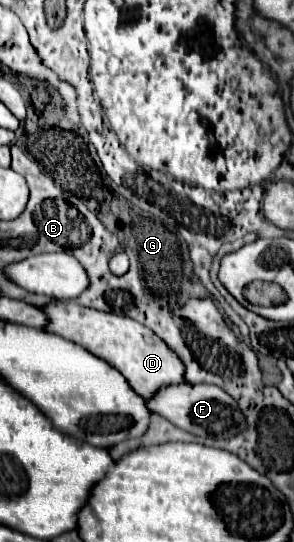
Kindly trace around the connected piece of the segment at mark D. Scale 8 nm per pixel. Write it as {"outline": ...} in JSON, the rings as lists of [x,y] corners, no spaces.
{"outline":[[[49,302],[41,308],[49,318],[47,332],[53,332],[61,338],[67,338],[79,346],[83,346],[93,356],[105,360],[109,366],[119,370],[129,386],[141,394],[141,398],[151,398],[161,386],[181,384],[185,382],[183,362],[179,356],[165,346],[161,338],[157,338],[149,328],[143,324],[127,318],[117,316],[113,312],[101,312],[87,306],[79,306],[75,302]]]}

